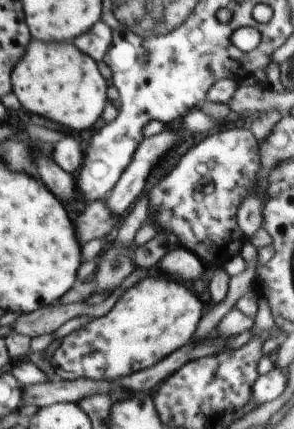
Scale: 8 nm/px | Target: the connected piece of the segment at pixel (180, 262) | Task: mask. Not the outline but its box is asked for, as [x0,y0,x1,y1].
[158,246,205,281]

